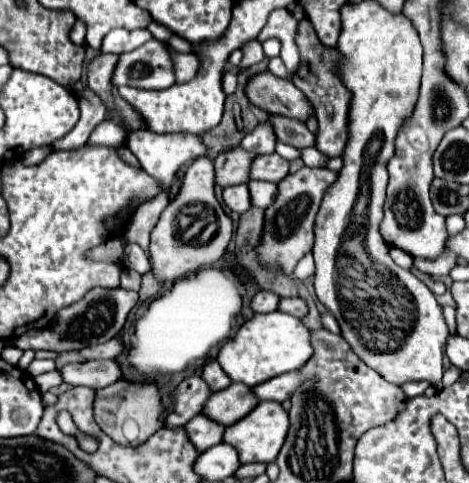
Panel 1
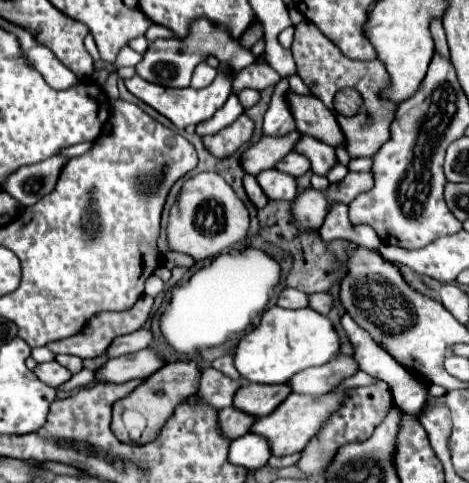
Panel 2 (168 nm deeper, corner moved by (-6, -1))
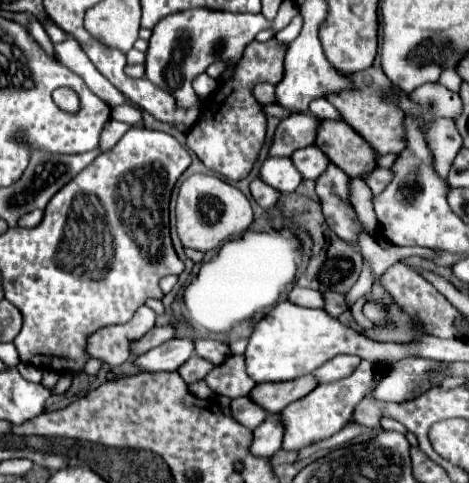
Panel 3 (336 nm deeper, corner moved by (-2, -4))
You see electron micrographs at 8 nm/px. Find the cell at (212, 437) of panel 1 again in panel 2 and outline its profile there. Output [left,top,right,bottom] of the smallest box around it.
[220,406,256,440]

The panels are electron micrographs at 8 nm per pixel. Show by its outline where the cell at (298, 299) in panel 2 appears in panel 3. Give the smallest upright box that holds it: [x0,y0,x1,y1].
[288,285,322,307]

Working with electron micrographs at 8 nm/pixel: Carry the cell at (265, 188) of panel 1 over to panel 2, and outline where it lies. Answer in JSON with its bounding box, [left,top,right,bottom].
[258,168,296,200]

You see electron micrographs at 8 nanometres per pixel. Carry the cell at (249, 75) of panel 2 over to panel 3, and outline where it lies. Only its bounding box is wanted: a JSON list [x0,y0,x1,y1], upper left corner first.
[252,83,274,103]

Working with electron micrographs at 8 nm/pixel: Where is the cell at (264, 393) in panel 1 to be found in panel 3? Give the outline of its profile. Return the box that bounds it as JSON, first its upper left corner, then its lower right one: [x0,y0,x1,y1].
[312,355,362,385]

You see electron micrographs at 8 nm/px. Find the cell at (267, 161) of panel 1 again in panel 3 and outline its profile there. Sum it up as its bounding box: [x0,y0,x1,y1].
[290,145,328,179]

